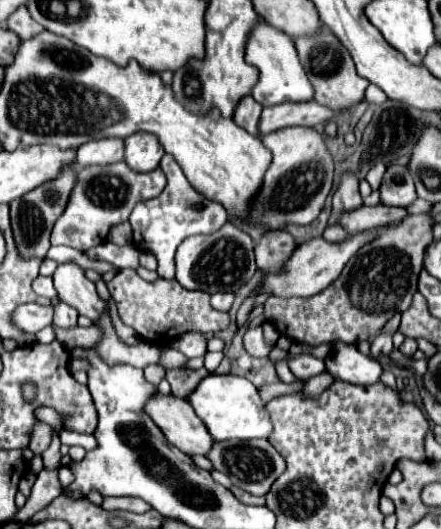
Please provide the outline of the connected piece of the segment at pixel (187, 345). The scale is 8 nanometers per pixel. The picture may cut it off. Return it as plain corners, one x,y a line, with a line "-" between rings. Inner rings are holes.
191,331
187,335
181,335
177,337
173,343
171,343
173,349
181,351
183,355
187,355
189,359
191,357
201,357
207,353
207,337
199,331

